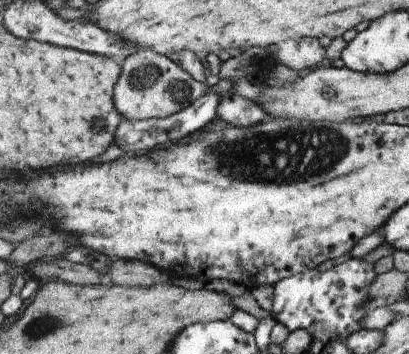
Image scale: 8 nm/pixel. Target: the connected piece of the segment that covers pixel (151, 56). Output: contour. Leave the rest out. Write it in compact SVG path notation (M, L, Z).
M146 47L122 61L123 77L116 88L116 106L131 121L163 119L182 112L212 92L210 84L194 78L172 56Z

